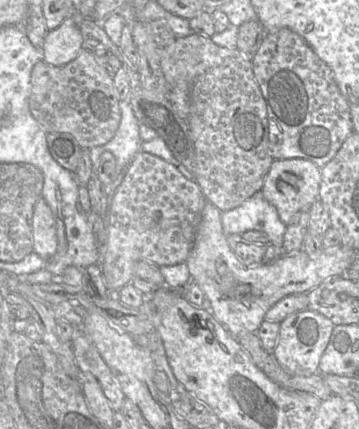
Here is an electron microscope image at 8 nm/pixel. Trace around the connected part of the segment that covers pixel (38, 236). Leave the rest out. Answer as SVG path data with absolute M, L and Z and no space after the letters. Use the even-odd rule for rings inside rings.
M43 197L39 198L34 205L32 238L33 251L43 259L50 259L57 252L55 217Z

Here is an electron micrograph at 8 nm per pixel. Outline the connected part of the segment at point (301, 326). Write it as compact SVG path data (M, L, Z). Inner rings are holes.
M311 309L290 314L280 322L279 335L272 355L287 373L311 376L319 372L318 365L334 326L330 319Z

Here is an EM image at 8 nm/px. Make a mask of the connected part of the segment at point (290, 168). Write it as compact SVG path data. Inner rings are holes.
M302 158L274 159L261 194L277 209L281 221L287 226L298 211L309 210L319 199L320 183L321 168L314 162Z

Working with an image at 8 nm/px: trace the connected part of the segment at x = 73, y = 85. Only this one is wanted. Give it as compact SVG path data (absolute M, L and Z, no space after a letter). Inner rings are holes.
M87 49L66 65L53 66L41 60L32 69L31 114L47 133L69 133L82 149L104 145L113 138L121 120L119 102L113 78Z

